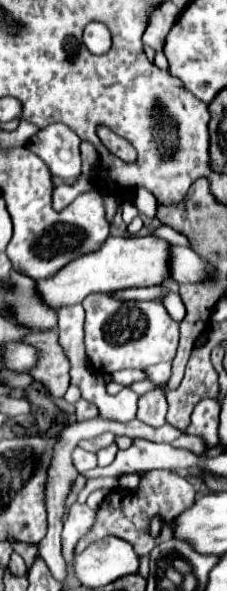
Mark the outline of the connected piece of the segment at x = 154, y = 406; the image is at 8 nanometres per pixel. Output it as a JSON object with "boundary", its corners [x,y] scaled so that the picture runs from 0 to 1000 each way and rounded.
{"boundary":[[[683,651],[674,662],[612,672],[604,709],[665,723],[709,723],[709,719],[727,719],[727,702],[736,702],[727,658],[709,651]]]}

